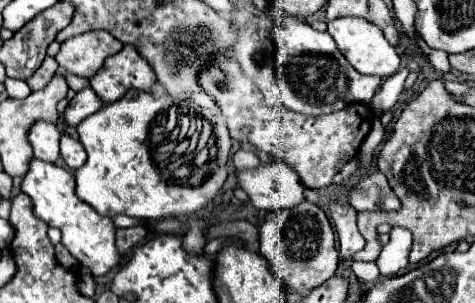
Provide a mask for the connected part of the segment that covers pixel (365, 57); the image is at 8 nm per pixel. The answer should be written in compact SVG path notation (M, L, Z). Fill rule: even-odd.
M341 17L329 21L329 35L335 39L339 51L345 55L345 59L363 75L379 75L383 79L397 73L401 59L397 51L389 45L383 31L377 29L373 23L361 19L361 17Z

